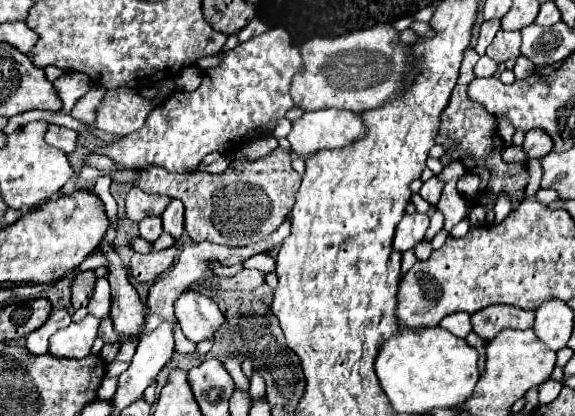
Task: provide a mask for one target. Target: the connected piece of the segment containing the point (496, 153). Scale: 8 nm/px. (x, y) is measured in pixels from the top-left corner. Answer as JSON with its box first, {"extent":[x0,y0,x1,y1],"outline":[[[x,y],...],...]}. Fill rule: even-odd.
{"extent":[435,49,529,211],"outline":[[[467,49],[463,63],[461,63],[459,81],[457,81],[453,93],[451,93],[449,105],[441,113],[441,125],[439,125],[435,143],[443,145],[447,149],[445,155],[441,157],[443,167],[449,165],[451,161],[459,161],[459,163],[465,165],[467,173],[479,175],[481,183],[479,183],[477,199],[475,199],[477,205],[483,205],[485,211],[491,211],[495,207],[497,195],[507,193],[509,197],[515,197],[515,199],[511,199],[511,211],[515,211],[519,207],[523,193],[525,193],[525,187],[529,183],[529,171],[527,171],[525,163],[505,163],[503,161],[501,153],[505,149],[505,143],[497,133],[495,117],[483,105],[479,105],[477,101],[471,101],[469,95],[467,95],[467,87],[475,79],[473,69],[475,69],[477,61],[479,61],[479,55],[473,49]],[[449,133],[451,133],[451,137],[449,137]]]}

